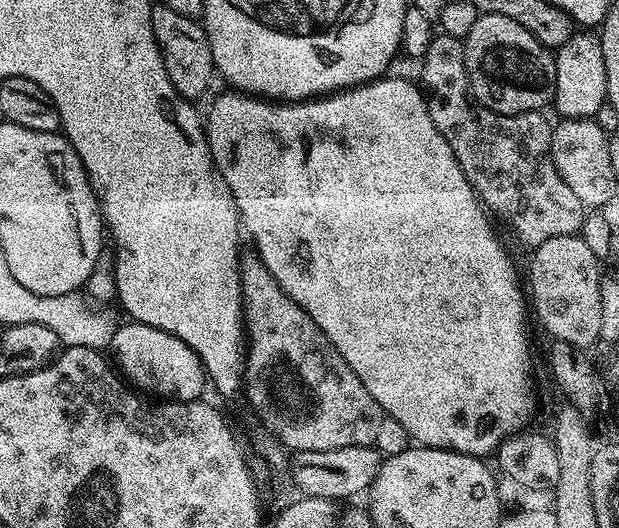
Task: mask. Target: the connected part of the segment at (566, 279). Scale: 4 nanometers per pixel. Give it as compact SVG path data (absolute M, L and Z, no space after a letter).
M573 234L547 239L531 256L527 293L532 312L534 309L552 340L584 350L592 348L602 329L603 282L596 253L582 236Z

